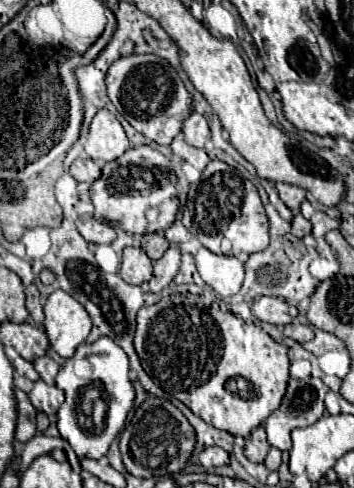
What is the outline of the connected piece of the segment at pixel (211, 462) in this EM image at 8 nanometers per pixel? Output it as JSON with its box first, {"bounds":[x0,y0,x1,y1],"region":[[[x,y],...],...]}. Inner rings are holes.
{"bounds":[199,446,229,468],"region":[[[211,446],[211,448],[205,448],[201,454],[199,454],[199,462],[201,466],[205,468],[211,468],[211,466],[223,466],[223,464],[229,464],[229,454],[219,448],[219,446]]]}

